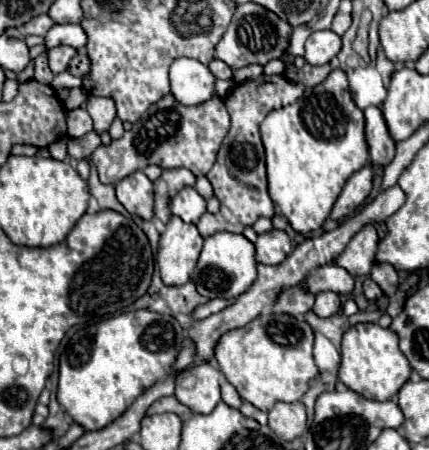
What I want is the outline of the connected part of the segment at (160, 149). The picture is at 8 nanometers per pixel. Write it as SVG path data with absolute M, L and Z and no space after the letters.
M168 94L146 112L148 114L142 116L132 130L124 132L122 138L112 140L108 146L98 146L92 154L102 184L116 184L132 172L144 170L146 164L156 164L164 170L186 168L194 176L204 176L212 168L220 144L230 130L230 116L222 98L212 98L200 106L184 106Z

